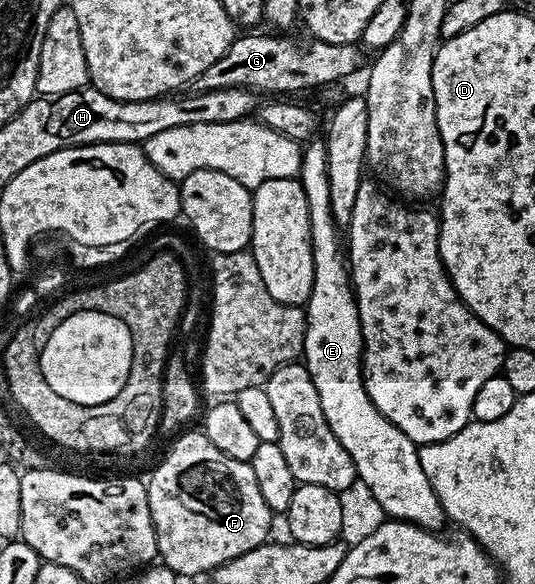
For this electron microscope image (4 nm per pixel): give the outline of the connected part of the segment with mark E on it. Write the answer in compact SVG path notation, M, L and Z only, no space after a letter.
M325 142L305 144L300 182L310 207L310 244L314 258L314 280L310 297L304 304L306 336L301 358L312 377L312 385L316 385L320 409L324 409L324 421L328 421L328 429L336 433L336 441L348 449L348 457L352 457L356 465L357 479L368 485L386 517L415 523L426 531L441 532L442 523L445 524L447 518L428 477L424 477L424 469L420 469L419 444L400 433L400 429L396 429L396 425L392 425L392 421L372 405L372 397L368 397L366 392L362 378L362 322L348 276L344 247L338 244L340 228L334 222L330 208Z

